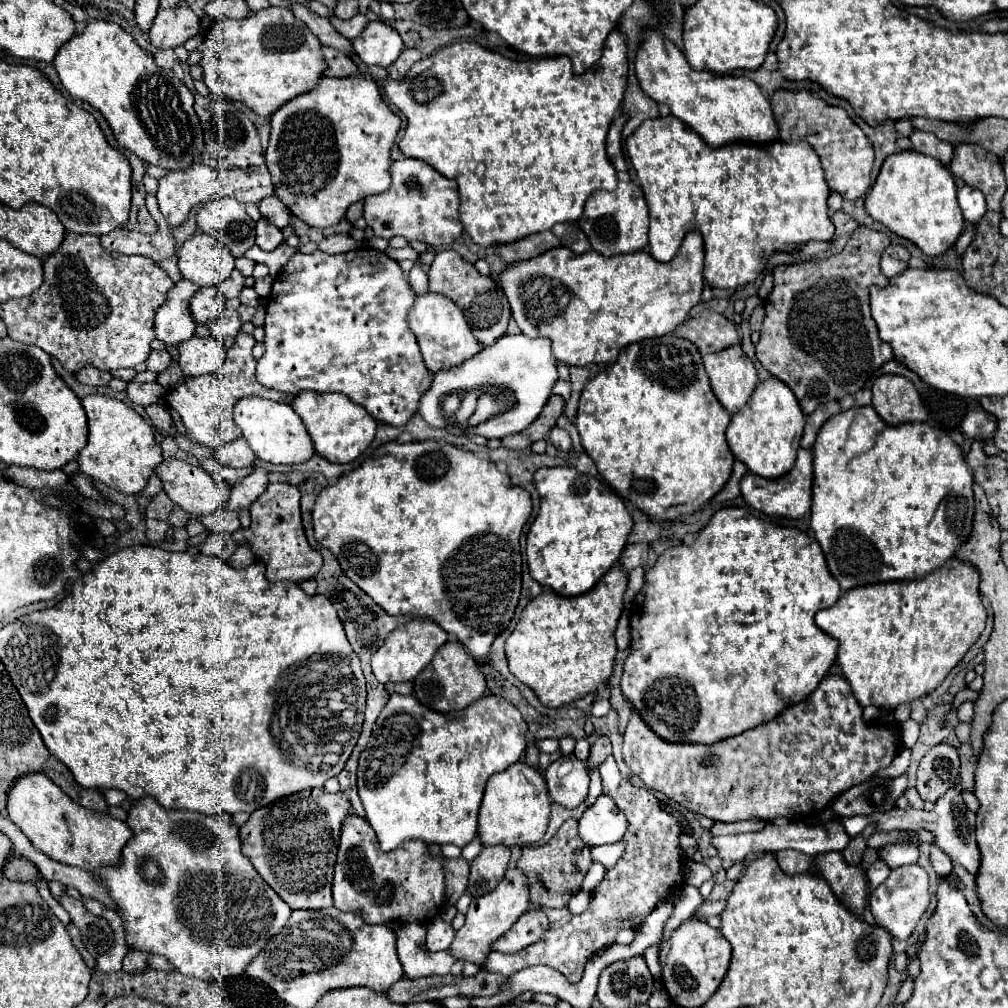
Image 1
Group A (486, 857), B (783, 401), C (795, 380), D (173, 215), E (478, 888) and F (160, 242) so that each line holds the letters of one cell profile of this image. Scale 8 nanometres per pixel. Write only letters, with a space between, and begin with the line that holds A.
A E
B
C
D
F

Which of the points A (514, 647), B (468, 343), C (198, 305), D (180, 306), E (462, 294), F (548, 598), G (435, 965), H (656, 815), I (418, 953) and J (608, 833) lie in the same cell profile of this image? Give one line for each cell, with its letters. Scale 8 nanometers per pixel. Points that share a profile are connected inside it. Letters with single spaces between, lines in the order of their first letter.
A F
B
C
D
E
G I
H
J

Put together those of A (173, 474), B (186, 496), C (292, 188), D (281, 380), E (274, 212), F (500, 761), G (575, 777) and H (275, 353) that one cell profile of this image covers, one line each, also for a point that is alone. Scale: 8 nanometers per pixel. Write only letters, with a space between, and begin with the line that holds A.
A B
C
D H
E
F
G

